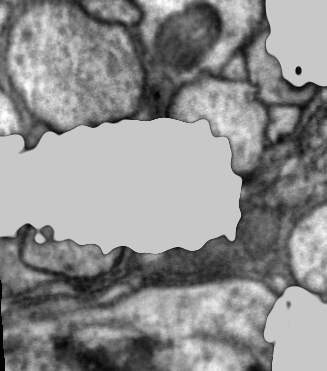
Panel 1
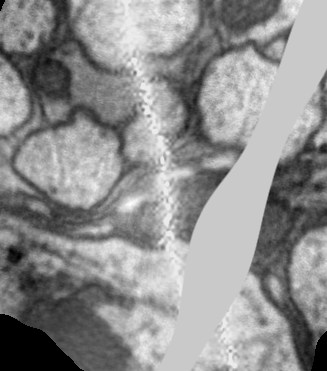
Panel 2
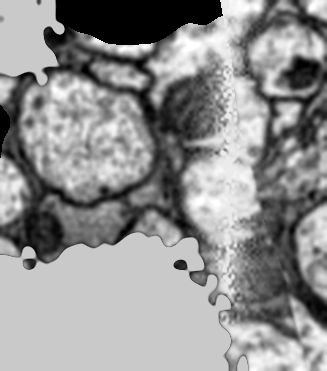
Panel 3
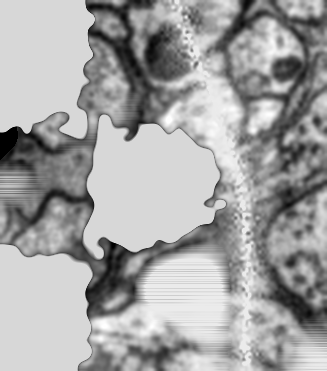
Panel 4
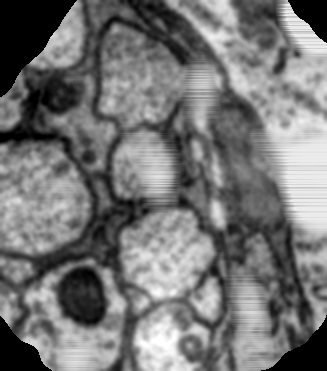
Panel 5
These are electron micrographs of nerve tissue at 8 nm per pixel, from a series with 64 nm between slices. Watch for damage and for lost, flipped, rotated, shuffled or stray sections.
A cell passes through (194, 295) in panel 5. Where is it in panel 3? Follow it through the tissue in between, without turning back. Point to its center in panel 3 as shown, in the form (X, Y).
(286, 113)

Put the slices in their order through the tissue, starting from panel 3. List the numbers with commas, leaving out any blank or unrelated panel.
3, 1, 2, 4, 5

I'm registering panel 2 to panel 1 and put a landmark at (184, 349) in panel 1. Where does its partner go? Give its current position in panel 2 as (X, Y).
(132, 312)

